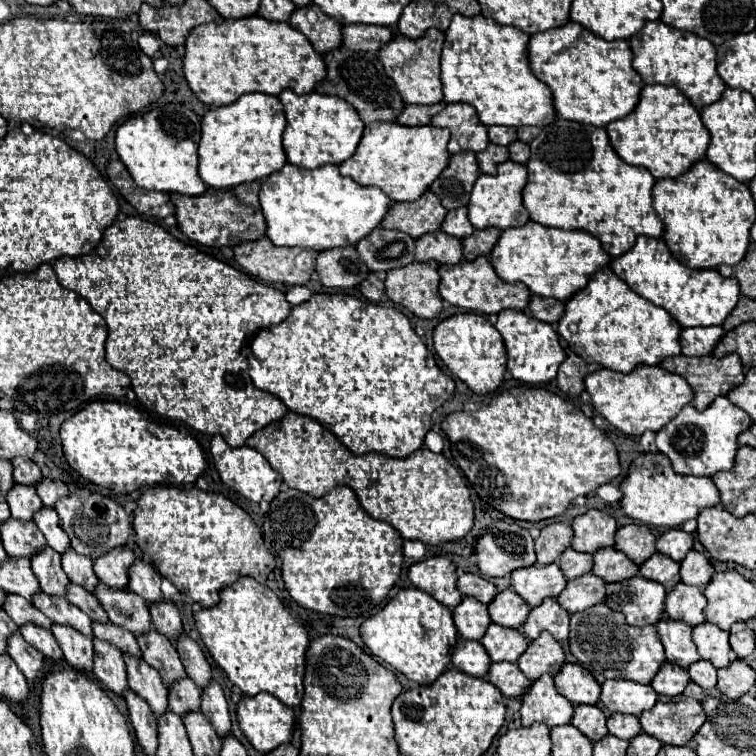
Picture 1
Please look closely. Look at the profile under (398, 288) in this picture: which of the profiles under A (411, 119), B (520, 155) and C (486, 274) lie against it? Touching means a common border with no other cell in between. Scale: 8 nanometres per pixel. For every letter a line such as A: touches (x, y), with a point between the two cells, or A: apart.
A: apart
B: apart
C: touches (439, 285)

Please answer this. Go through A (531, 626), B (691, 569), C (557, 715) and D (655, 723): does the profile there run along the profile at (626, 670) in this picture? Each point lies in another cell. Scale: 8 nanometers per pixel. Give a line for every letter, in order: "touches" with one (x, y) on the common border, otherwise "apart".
A: touches (568, 626)
B: apart
C: apart
D: apart

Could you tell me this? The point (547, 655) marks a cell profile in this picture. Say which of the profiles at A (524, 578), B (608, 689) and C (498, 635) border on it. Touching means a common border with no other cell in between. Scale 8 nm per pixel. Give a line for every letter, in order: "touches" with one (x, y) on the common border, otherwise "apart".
A: apart
B: apart
C: touches (524, 652)

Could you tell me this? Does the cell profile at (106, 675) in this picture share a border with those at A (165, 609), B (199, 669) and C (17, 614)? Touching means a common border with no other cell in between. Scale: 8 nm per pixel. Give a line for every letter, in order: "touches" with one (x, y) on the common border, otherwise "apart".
A: apart
B: apart
C: apart

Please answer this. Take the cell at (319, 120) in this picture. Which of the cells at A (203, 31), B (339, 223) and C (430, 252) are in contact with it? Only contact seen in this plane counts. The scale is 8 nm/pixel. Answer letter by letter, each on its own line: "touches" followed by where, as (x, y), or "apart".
A: touches (296, 93)
B: touches (312, 168)
C: apart

